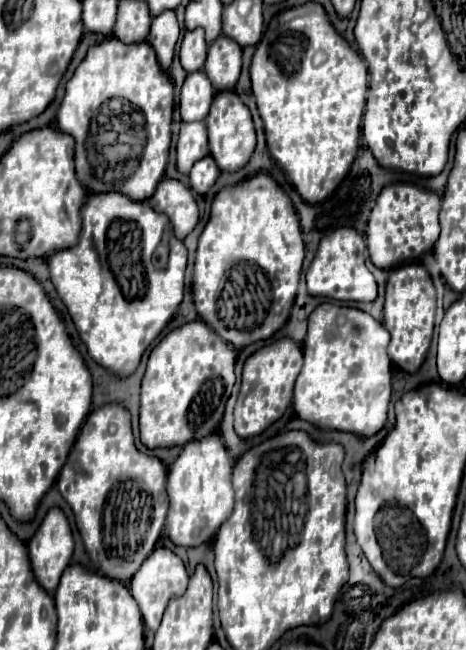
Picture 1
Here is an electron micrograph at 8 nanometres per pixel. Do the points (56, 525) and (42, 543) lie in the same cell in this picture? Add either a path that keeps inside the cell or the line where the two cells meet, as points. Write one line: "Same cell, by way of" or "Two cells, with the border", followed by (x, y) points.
Same cell, by way of (48, 532)

